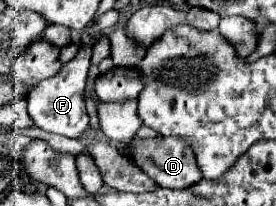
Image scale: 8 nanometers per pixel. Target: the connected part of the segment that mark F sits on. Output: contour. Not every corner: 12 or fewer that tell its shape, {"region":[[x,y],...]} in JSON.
{"region":[[92,47],[28,95],[36,129],[86,135],[84,87]]}

